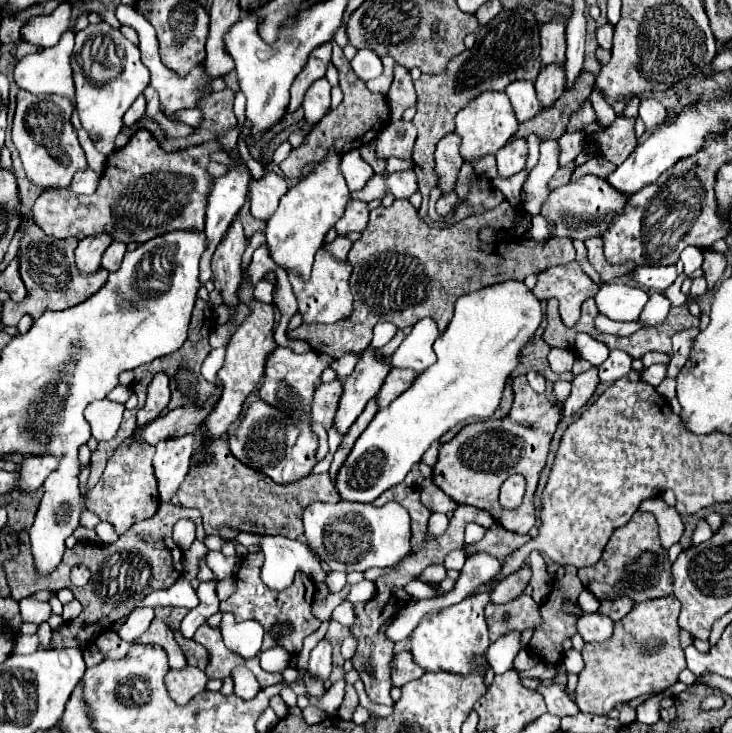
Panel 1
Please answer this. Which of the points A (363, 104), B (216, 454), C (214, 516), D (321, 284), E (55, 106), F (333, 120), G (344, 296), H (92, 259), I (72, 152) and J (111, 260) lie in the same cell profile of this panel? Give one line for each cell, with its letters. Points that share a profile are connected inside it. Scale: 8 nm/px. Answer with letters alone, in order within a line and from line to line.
A F
B C
D G
E I
H
J

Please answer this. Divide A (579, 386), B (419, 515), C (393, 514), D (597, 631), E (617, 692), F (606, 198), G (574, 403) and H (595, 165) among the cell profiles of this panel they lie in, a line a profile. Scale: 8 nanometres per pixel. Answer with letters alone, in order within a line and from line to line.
A G
B
C
D
E
F
H

